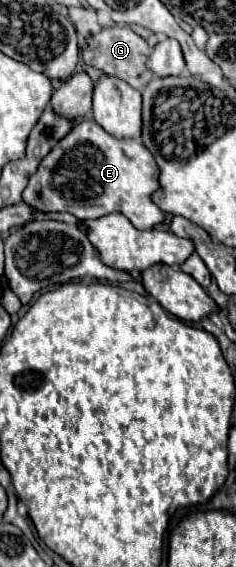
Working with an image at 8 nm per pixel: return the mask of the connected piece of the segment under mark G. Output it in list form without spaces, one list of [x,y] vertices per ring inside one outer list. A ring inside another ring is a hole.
[[[129,26],[103,28],[95,36],[89,36],[85,40],[85,44],[81,46],[81,56],[83,56],[85,64],[103,70],[109,76],[121,78],[121,80],[125,80],[127,84],[131,84],[137,90],[143,90],[153,80],[153,74],[145,66],[149,52],[151,52],[151,48],[147,46],[147,42],[141,36],[137,36]]]

